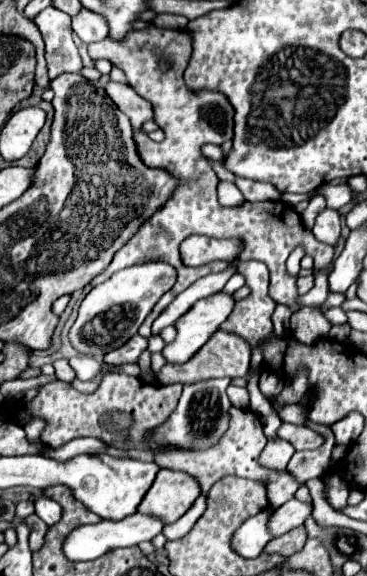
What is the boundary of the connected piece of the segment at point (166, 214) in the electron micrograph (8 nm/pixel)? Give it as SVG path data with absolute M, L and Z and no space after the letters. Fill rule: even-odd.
M146 27L140 31L134 29L134 31L128 31L124 39L106 37L102 41L90 43L88 55L92 59L108 59L114 65L118 65L126 73L126 79L134 91L152 103L154 121L162 127L166 139L162 143L154 143L148 137L148 133L134 131L136 151L148 167L160 167L178 181L178 185L174 187L174 193L168 197L164 207L160 211L156 211L152 217L148 217L138 227L138 231L132 235L132 239L114 255L112 263L108 265L108 271L102 271L92 281L92 285L106 281L112 273L116 273L124 267L130 267L134 263L148 263L148 261L170 263L178 271L178 281L158 301L158 305L154 305L154 309L148 313L148 317L144 319L144 323L138 329L138 333L142 337L150 337L152 321L174 301L174 297L178 293L182 293L186 287L190 287L196 279L211 273L220 273L229 266L226 261L212 261L212 263L200 265L200 267L182 265L178 245L188 235L198 233L198 235L208 235L208 237L216 237L216 239L233 237L240 239L244 243L244 249L236 259L235 266L242 261L250 261L250 259L258 259L258 261L266 263L270 269L270 297L276 303L294 305L298 293L296 293L296 279L292 279L286 273L288 255L294 251L294 247L302 245L304 251L312 257L315 271L321 271L328 265L332 265L334 247L320 243L312 235L312 231L304 227L302 217L284 201L258 201L258 203L244 201L236 207L224 207L218 203L216 191L214 191L214 171L208 165L206 157L200 153L200 145L224 143L224 141L232 139L234 109L228 103L228 99L224 99L224 95L220 95L220 93L212 93L212 91L192 93L184 85L182 73L192 55L192 41L186 35L186 31L170 31L170 29L158 29L158 27ZM160 55L168 55L168 59L172 59L172 71L160 73L160 69L156 69L156 59L160 59Z

